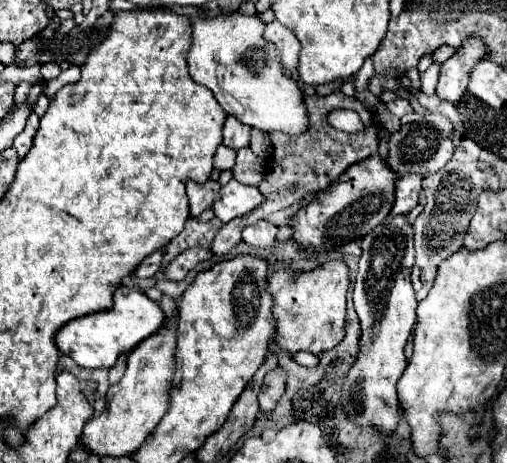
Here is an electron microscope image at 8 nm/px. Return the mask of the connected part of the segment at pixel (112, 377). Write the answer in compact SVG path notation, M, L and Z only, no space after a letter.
M119 357L117 359L117 365L113 365L111 367L111 371L109 371L109 383L113 385L113 383L117 383L121 377L123 377L123 371L125 371L125 361L127 361L127 357Z

